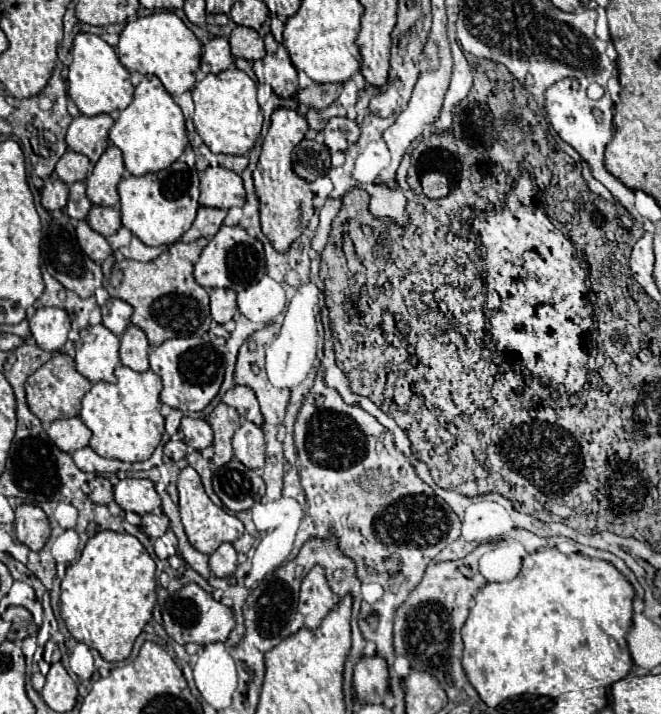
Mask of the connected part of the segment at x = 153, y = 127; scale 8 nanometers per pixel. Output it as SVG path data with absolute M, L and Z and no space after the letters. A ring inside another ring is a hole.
M132 72L130 80L134 87L138 87L134 91L132 103L120 113L120 117L112 125L110 141L122 151L126 169L132 175L140 177L170 167L184 153L188 137L180 107L174 103L174 99L168 95L168 91L164 89L164 85L156 75L146 75L143 79L142 74Z

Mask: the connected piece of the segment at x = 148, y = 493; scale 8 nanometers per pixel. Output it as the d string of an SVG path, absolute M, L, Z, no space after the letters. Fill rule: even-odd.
M122 479L114 487L116 503L132 513L146 515L160 509L160 497L154 489L154 483L148 479Z

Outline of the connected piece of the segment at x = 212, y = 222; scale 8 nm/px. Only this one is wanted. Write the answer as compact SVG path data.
M200 207L196 221L192 223L192 227L182 235L184 243L192 243L198 237L214 237L214 233L218 233L218 229L222 227L222 221L226 217L226 211L222 209L212 209L212 207Z

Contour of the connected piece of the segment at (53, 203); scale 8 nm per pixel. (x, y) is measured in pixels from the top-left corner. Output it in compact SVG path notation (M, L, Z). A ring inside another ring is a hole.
M58 177L46 179L42 189L42 207L46 211L56 211L64 209L66 201L68 201L68 185L62 183Z

